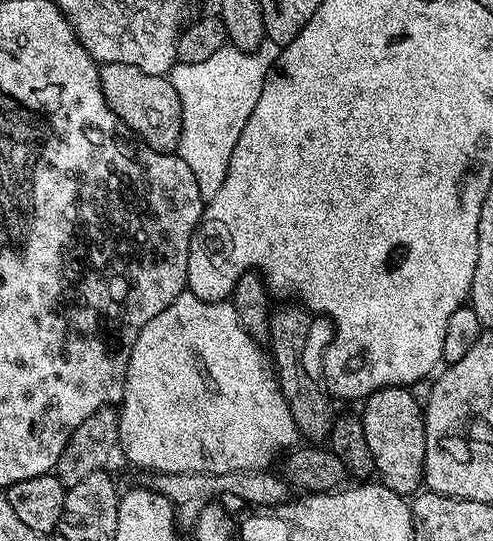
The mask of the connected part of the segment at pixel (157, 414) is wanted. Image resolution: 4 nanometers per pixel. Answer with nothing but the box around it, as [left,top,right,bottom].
[118,292,301,474]

